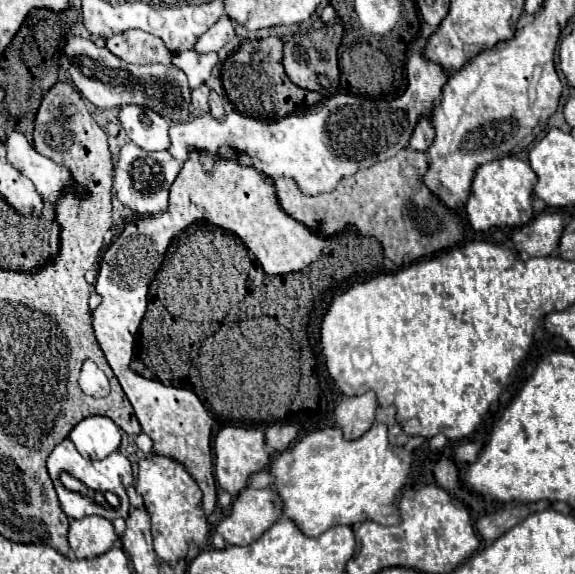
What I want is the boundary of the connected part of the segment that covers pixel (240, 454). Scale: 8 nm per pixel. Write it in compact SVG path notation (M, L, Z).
M226 425L214 437L214 475L218 485L228 491L232 497L246 487L248 477L256 471L264 471L270 461L270 455L264 449L264 433L260 427L238 427Z

